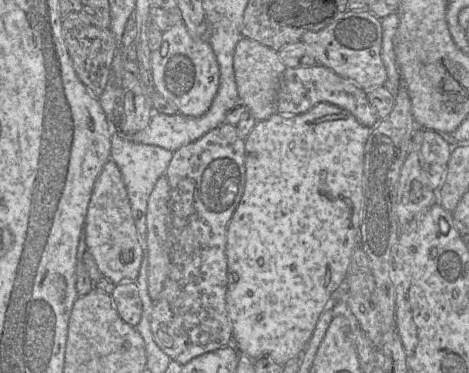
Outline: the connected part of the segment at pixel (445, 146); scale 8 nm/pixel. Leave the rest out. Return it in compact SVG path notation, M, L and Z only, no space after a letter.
M423 129L419 159L428 185L435 191L443 182L452 147L440 133Z

